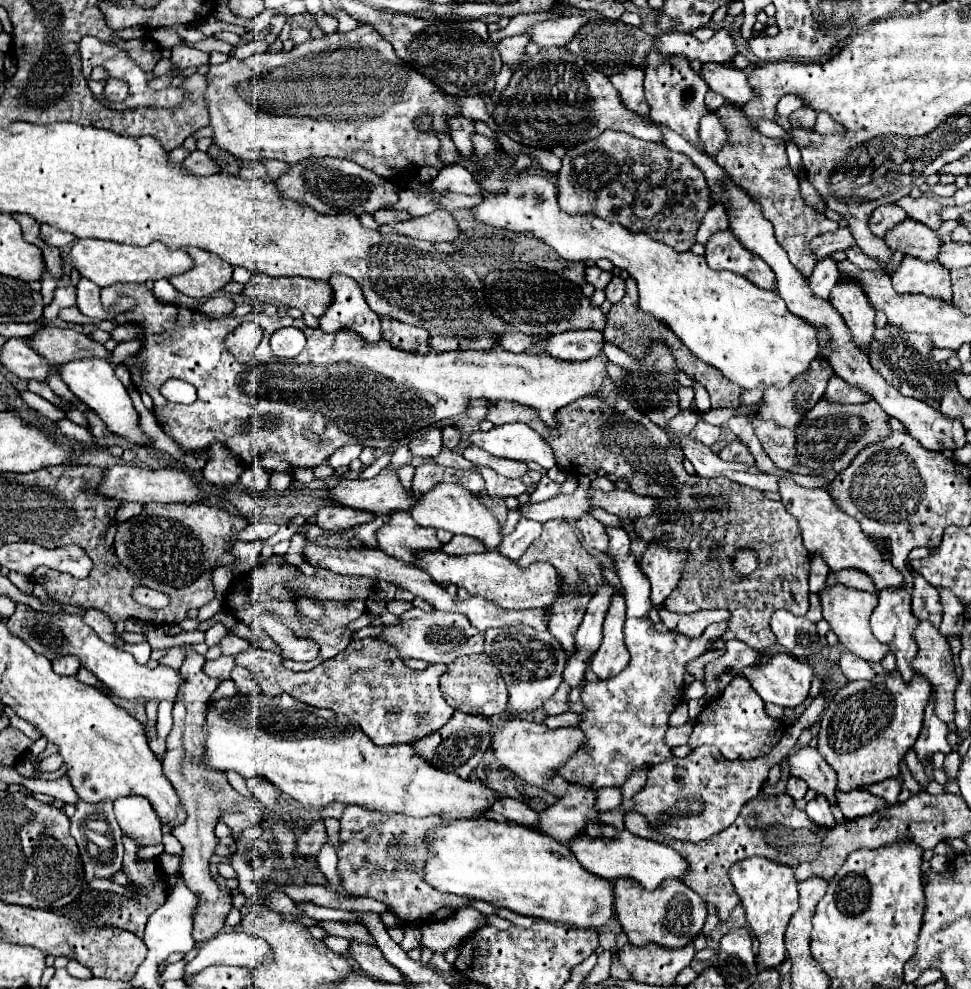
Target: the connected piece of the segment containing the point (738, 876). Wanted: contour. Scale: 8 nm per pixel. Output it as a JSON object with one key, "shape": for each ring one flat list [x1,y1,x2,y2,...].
{"shape":[[752,856,742,862,736,862,730,868,730,880,746,910,748,926,752,928,754,936,760,942,760,954,758,954,756,966,760,970,778,968,786,958,784,930,786,930,792,914,798,910,798,890,796,890,796,878,794,878,792,868,784,866,784,864,776,864,768,858]]}

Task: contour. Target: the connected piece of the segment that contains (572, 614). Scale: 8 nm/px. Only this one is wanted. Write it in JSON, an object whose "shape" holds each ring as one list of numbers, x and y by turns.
{"shape":[[570,520,544,522,542,536,518,560,520,568,526,568,532,562,552,564,556,568,556,572,560,572,560,580,564,580,564,588,560,588,560,596,556,596,556,604,552,604,552,608,546,608,548,610,548,630,558,638,562,648,568,654,572,654,574,652,574,634,584,618,588,600,592,598,592,592,596,592,596,588,600,588,600,584,606,584,606,578,602,574,604,566,580,544,576,526]]}

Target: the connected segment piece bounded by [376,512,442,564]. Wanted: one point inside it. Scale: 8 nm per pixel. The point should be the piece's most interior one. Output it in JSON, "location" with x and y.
{"location":[401,537]}

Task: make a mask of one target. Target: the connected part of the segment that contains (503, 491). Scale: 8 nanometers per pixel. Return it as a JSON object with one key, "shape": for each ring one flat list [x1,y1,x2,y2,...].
{"shape":[[480,466,478,472,486,480,488,496,494,498,494,500,504,500,508,496,516,496,516,490,520,490,520,480,504,478,504,476,492,472,492,468,484,468,484,466]]}

